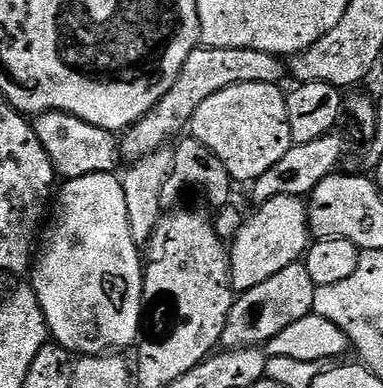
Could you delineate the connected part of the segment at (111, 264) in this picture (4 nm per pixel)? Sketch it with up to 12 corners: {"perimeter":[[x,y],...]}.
{"perimeter":[[114,173],[58,187],[29,270],[75,356],[136,345],[144,259]]}

